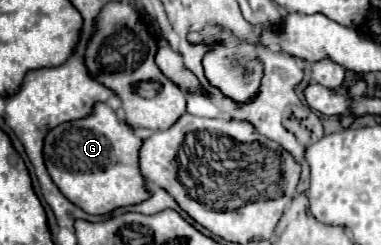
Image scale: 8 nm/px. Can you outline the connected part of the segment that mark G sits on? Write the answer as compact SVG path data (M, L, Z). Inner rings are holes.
M96 103L94 113L90 117L62 123L46 135L44 159L46 159L46 167L48 167L52 181L74 205L82 207L90 215L108 215L118 207L138 205L138 203L150 199L150 195L152 195L152 191L148 189L148 183L138 167L140 147L142 147L142 139L134 133L132 125L118 119L116 111L112 107L108 107L106 103Z

